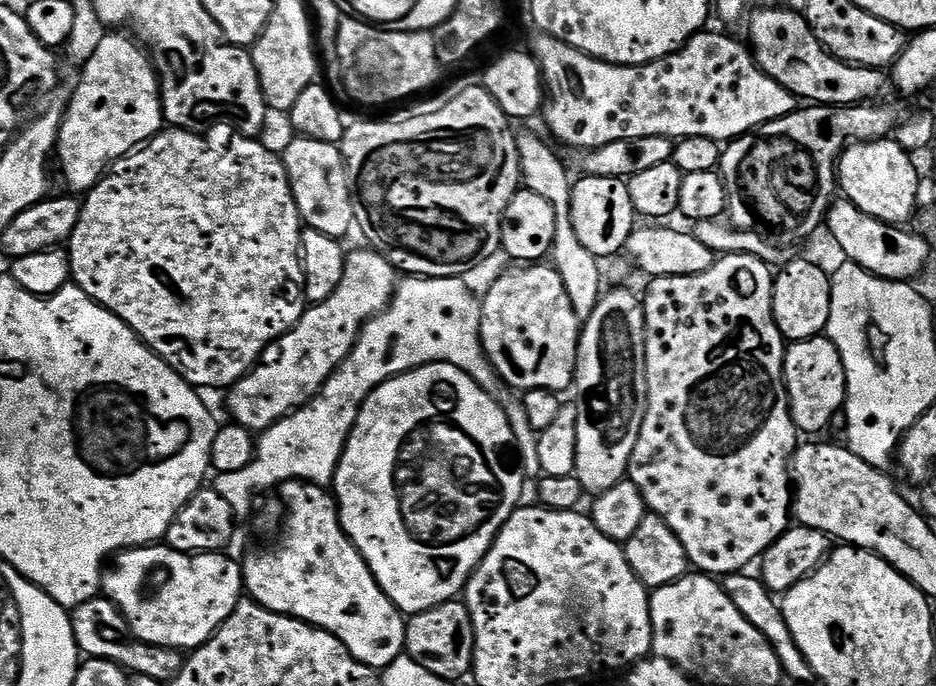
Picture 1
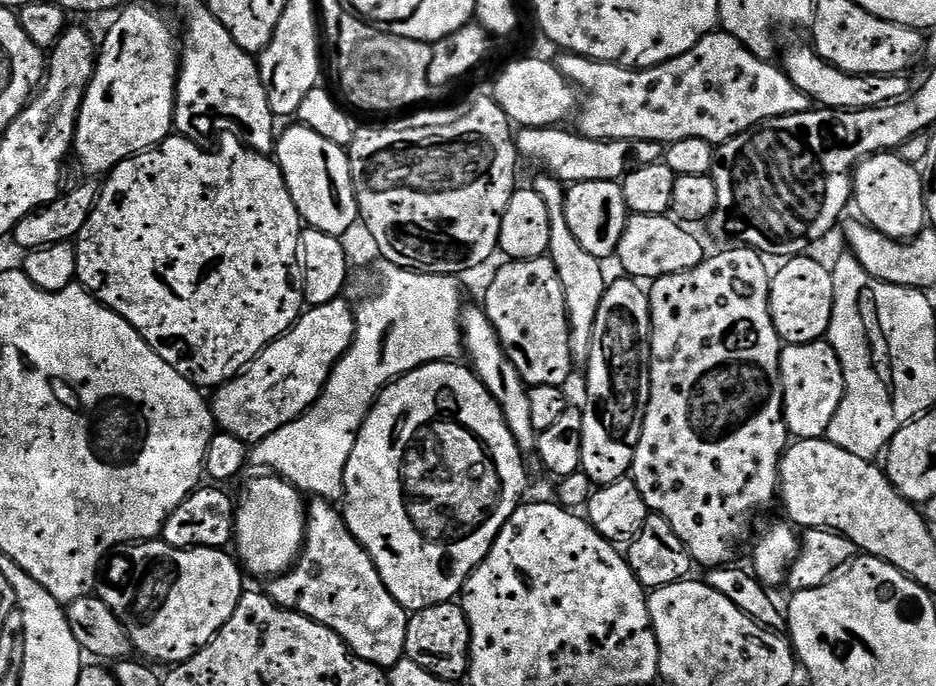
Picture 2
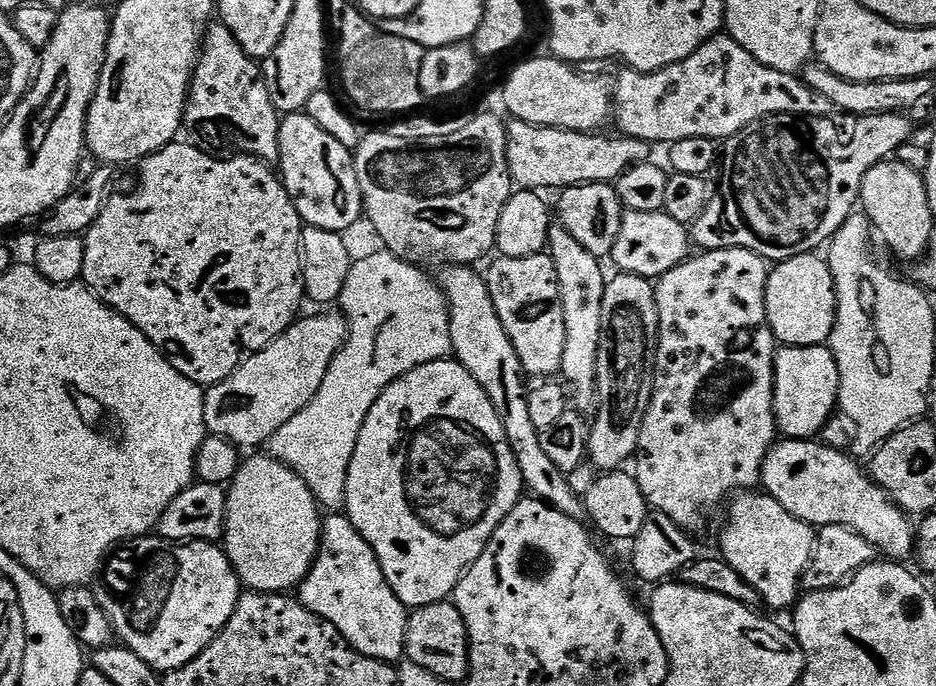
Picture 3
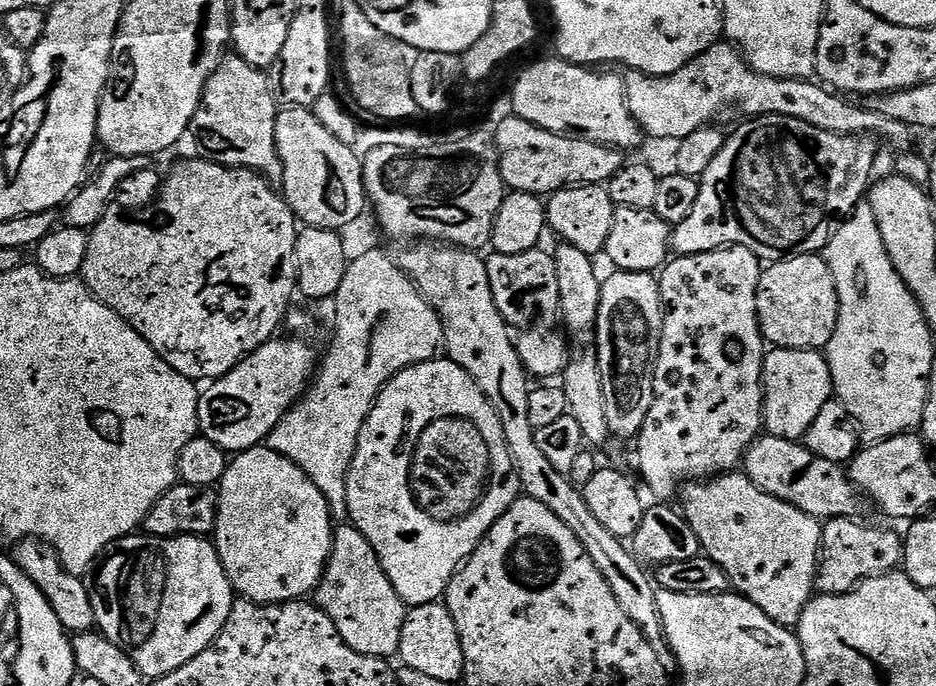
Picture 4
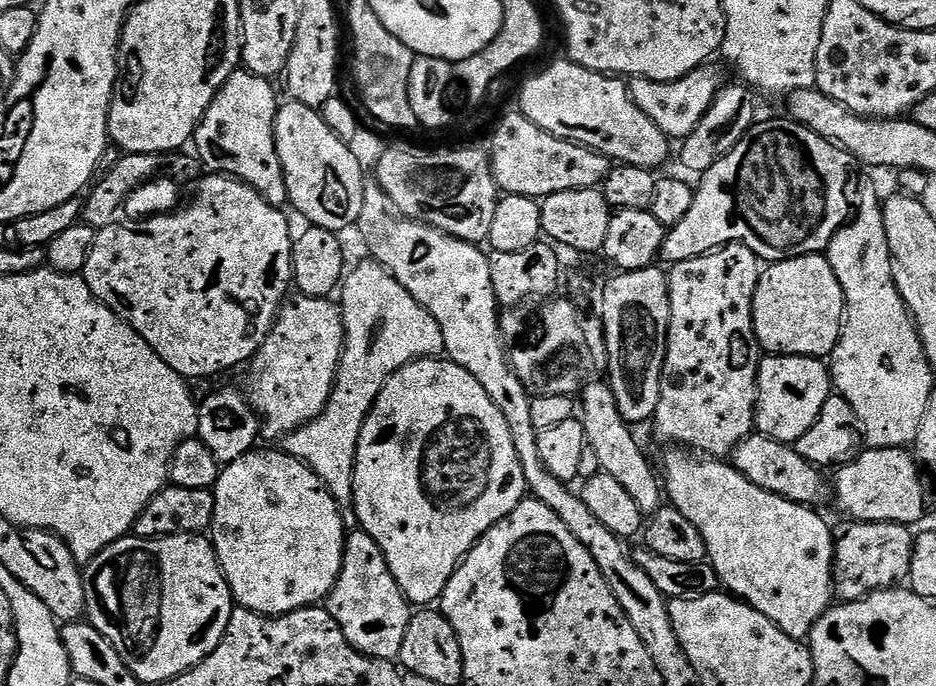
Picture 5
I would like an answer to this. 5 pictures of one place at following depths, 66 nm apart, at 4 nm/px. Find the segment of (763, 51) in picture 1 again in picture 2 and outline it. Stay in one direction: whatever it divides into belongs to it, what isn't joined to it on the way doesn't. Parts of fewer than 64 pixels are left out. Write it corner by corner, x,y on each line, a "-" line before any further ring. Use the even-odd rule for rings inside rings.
811,43
792,44
784,52
782,67
787,72
790,82
822,108
840,108
843,112
853,112
855,108
873,108
891,104
894,100
903,100
909,95
908,76
852,76
838,70
826,62
817,53

